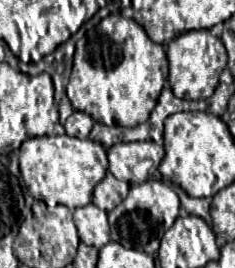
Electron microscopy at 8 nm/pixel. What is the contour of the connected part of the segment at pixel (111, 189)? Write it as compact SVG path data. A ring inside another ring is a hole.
M107 173L105 179L93 191L93 203L103 211L111 211L127 197L127 193L129 193L129 185Z

